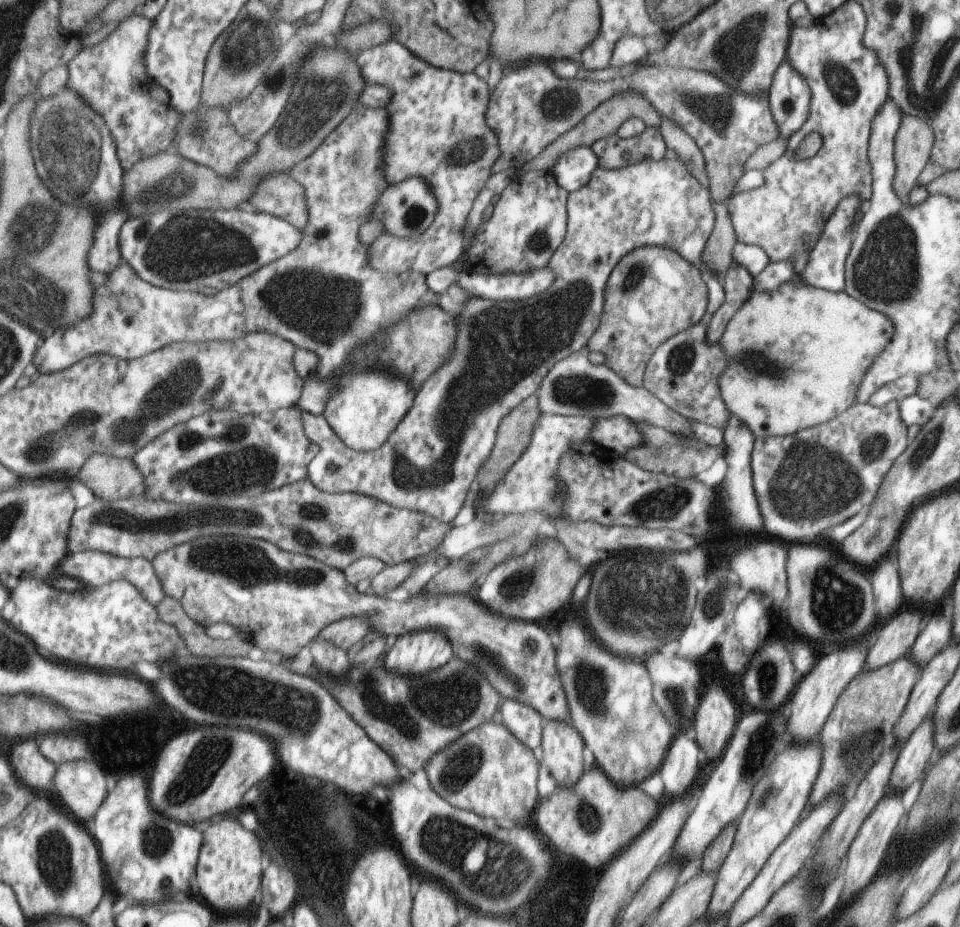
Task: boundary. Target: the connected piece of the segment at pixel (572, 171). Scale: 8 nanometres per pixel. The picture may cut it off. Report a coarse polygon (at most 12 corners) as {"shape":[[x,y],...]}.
{"shape":[[592,147],[574,148],[552,171],[569,193],[591,183],[598,161]]}

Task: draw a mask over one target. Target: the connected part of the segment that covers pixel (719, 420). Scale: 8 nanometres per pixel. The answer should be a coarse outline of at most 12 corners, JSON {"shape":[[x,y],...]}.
{"shape":[[705,318],[660,346],[643,387],[722,431],[728,356]]}

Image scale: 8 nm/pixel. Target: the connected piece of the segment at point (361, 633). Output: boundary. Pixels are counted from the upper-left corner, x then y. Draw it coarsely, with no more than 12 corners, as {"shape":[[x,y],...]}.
{"shape":[[366,616],[344,618],[325,628],[318,640],[350,650],[370,639]]}

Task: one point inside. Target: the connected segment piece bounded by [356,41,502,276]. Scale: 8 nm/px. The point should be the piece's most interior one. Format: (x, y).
(437, 119)

